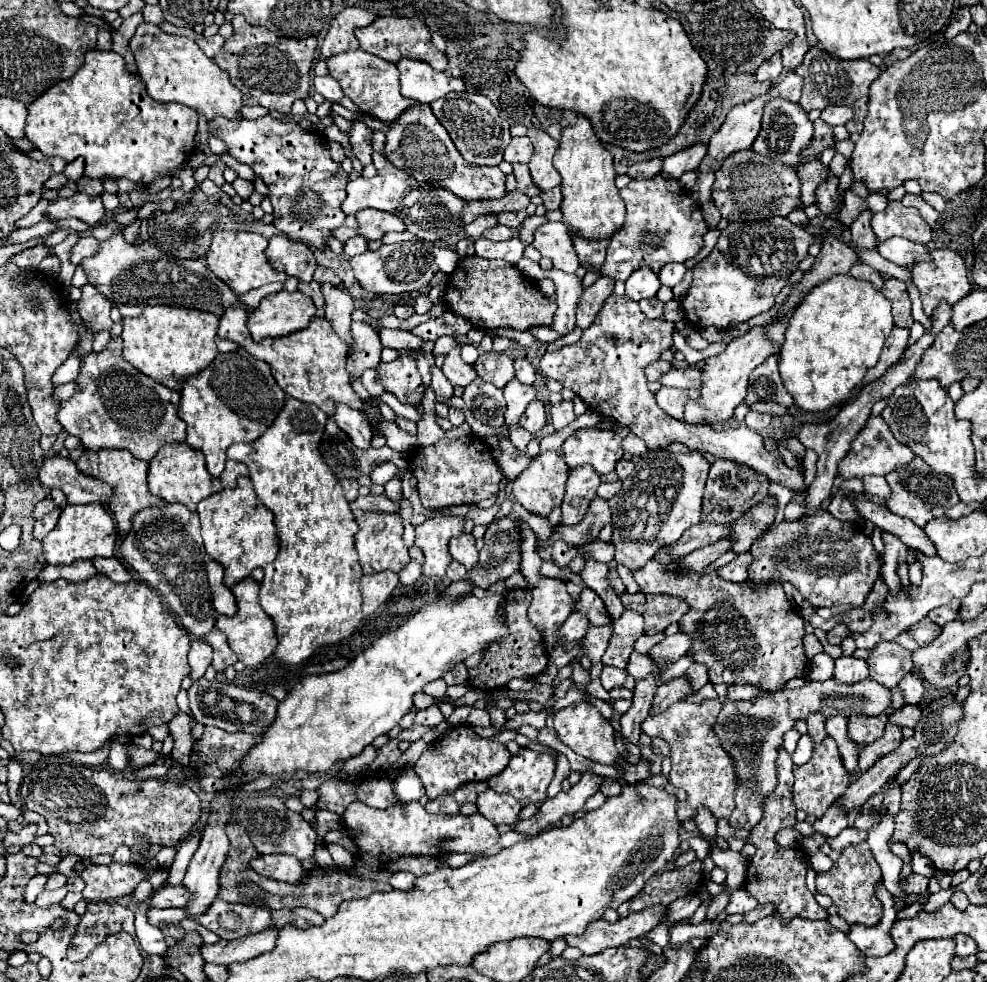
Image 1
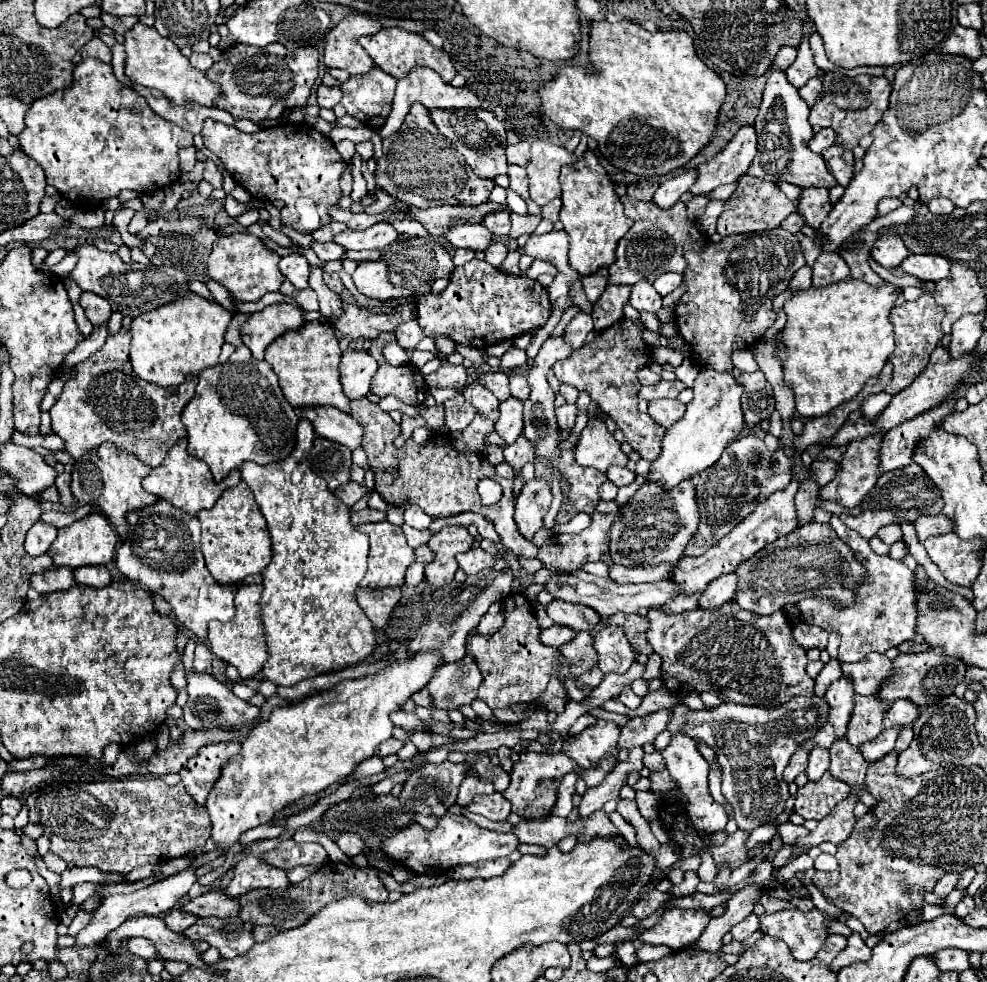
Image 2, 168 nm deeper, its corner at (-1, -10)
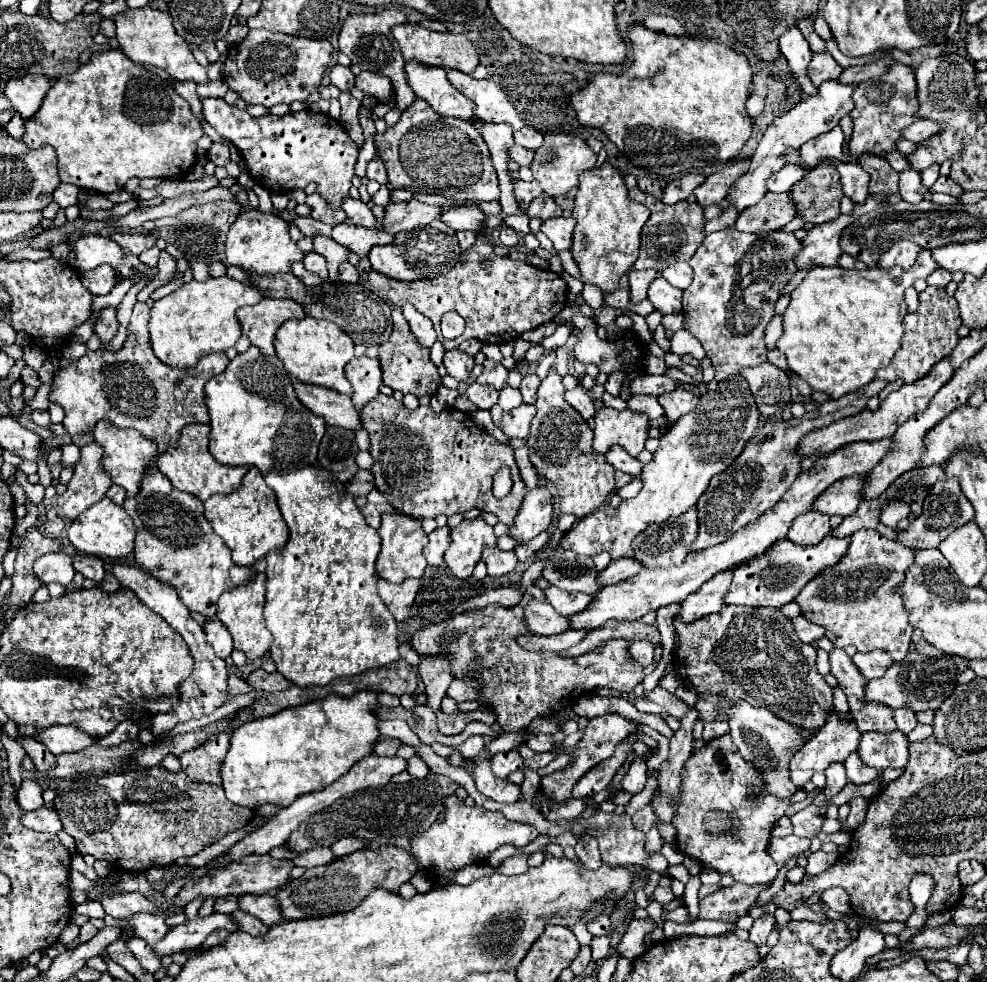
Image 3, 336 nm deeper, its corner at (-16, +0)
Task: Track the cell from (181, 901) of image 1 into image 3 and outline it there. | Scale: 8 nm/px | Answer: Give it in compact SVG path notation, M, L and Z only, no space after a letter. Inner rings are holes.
M244 894L240 896L240 910L260 918L266 926L274 926L284 920L280 906L272 894Z

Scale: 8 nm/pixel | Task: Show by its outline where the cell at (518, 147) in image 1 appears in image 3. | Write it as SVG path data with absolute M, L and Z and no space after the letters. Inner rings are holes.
M524 126L524 128L514 132L514 142L524 146L524 148L536 150L542 144L542 134L538 130L534 130L532 126Z

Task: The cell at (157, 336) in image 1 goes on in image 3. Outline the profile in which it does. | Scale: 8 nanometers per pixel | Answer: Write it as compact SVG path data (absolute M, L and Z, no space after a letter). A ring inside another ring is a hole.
M228 276L206 278L204 282L192 280L182 288L174 290L172 294L154 302L150 312L152 350L168 366L194 368L202 356L222 352L238 342L242 328L234 312L240 306L252 306L260 300L260 292Z

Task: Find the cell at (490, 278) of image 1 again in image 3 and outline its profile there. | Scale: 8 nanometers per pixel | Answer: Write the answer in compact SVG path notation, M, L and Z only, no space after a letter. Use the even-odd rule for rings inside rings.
M478 234L470 250L462 254L458 266L452 268L446 276L438 276L434 280L400 282L370 270L368 280L374 290L380 290L384 298L394 306L404 306L406 302L412 302L418 312L422 312L434 322L436 330L440 328L442 314L450 310L458 312L466 320L466 330L456 340L442 340L446 350L456 348L460 342L470 338L486 344L504 344L516 340L528 330L552 322L566 306L566 282L562 280L562 276L552 270L542 270L512 258L506 258L506 262L490 262L490 268L484 270L482 262L492 258L492 254L494 252L488 236Z

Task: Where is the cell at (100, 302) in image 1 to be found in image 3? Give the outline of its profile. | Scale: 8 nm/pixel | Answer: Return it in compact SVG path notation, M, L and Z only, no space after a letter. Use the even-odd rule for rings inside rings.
M98 266L96 270L88 270L82 274L82 284L92 294L108 294L116 286L116 274L110 266Z

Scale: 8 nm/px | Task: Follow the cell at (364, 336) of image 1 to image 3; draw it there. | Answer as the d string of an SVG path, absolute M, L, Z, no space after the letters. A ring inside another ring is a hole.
M352 358L346 364L346 378L354 388L352 394L352 402L356 404L358 412L362 410L362 406L366 406L368 400L376 398L378 388L382 384L382 370L380 370L380 362L376 358Z

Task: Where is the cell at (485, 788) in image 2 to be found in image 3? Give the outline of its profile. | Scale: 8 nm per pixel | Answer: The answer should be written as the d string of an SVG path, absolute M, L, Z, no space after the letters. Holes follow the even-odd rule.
M510 750L510 752L502 752L502 754L496 754L492 758L492 772L498 776L498 778L508 778L510 772L514 770L522 770L522 756L518 750Z

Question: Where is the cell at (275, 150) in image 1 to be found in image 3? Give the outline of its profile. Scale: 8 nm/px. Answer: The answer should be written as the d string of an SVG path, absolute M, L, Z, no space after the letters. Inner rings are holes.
M202 98L202 114L222 138L240 150L250 176L262 188L272 192L272 188L306 188L308 182L316 182L318 192L334 208L340 208L348 196L358 148L346 128L328 114L304 108L302 112L288 112L284 116L266 114L254 118L246 110L226 104L222 98Z

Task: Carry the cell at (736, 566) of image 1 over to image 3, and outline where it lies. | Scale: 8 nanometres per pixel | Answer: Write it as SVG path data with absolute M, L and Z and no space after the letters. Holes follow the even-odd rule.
M720 572L712 580L708 580L696 594L690 594L684 602L680 602L680 610L674 616L680 622L692 622L712 612L718 612L724 604L724 596L730 588L732 572Z

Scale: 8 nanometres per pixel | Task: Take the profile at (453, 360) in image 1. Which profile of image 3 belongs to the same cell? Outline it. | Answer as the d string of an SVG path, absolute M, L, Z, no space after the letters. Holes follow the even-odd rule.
M454 348L454 350L448 350L444 354L444 368L458 382L466 382L468 380L468 374L470 374L472 366L474 366L474 358L470 354L462 352L462 350Z

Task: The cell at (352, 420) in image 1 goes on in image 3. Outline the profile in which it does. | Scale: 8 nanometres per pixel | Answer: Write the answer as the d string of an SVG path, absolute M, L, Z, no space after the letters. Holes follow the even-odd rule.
M290 378L290 382L292 382L300 402L310 412L314 412L316 416L322 416L326 420L326 424L340 426L340 428L346 428L346 430L362 428L360 414L356 412L350 396L334 392L330 388L304 384L304 382L298 382L294 378Z

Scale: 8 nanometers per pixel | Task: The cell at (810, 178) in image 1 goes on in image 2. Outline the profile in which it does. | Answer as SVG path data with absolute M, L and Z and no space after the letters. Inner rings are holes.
M793 212L789 218L785 218L783 220L783 224L781 224L781 228L785 228L785 230L789 230L789 232L799 232L801 228L805 226L805 218L801 218L801 216L797 216L797 212Z

